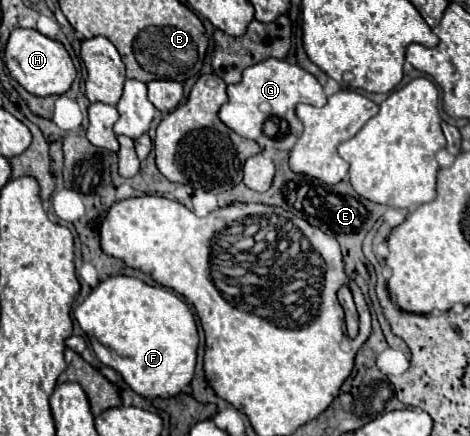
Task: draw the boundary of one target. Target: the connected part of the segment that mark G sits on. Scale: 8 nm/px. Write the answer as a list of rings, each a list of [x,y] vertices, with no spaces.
[[[267,58],[243,70],[243,80],[227,86],[229,100],[221,106],[219,118],[225,126],[243,138],[255,140],[261,148],[291,150],[303,132],[303,124],[295,114],[299,102],[323,106],[327,96],[323,86],[303,68],[285,59]]]

